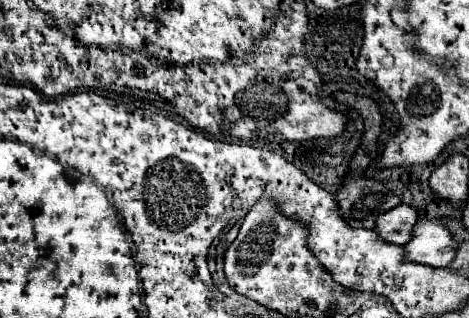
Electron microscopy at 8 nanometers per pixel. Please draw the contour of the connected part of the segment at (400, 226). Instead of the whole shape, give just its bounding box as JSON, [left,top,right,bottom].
[376,203,420,245]

